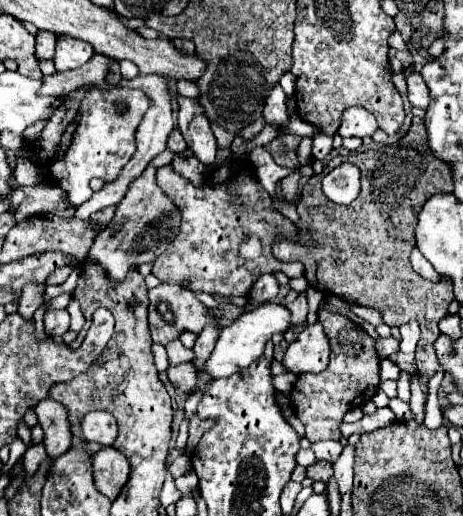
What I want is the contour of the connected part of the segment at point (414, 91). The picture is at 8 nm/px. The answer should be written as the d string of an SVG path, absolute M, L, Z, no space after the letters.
M412 73L408 77L408 99L414 107L420 107L420 109L426 109L430 105L430 91L422 79L420 73Z

